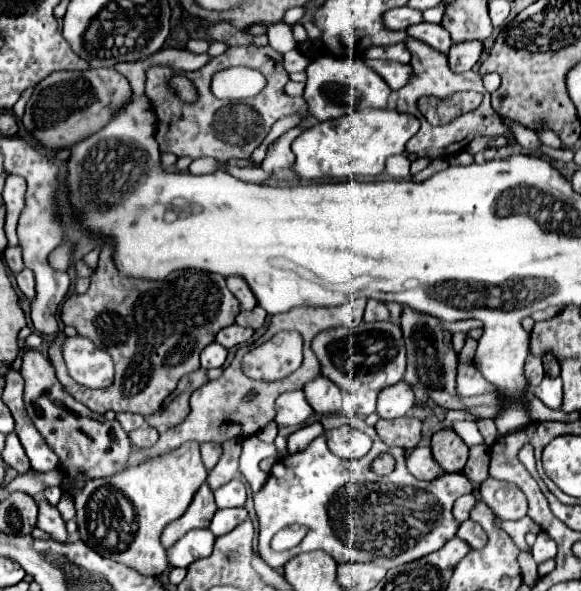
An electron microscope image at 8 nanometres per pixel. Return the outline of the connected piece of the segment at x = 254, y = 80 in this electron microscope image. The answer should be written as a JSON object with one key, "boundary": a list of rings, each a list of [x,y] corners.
{"boundary":[[[227,68],[213,76],[211,92],[223,100],[245,100],[265,88],[265,76],[253,68]]]}

